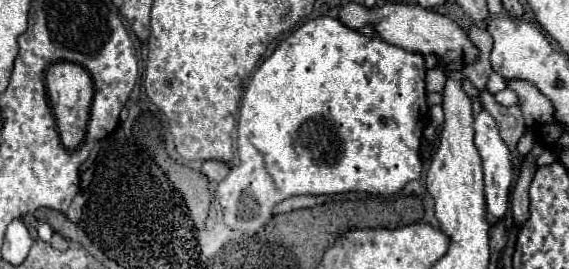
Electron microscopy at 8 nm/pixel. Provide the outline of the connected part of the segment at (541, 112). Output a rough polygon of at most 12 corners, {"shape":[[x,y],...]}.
{"shape":[[507,81],[517,91],[529,127],[553,121],[553,107],[531,83]]}

